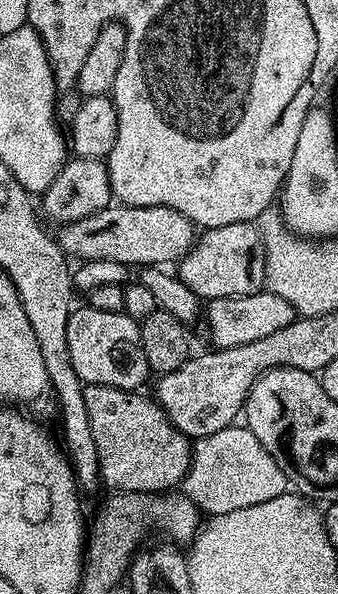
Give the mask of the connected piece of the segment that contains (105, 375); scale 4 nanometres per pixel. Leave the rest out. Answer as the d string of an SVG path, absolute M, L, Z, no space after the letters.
M90 306L76 307L69 318L69 358L73 358L73 370L83 379L84 385L113 386L126 392L142 389L149 377L145 346L141 346L140 321L129 318L127 313L93 310Z

